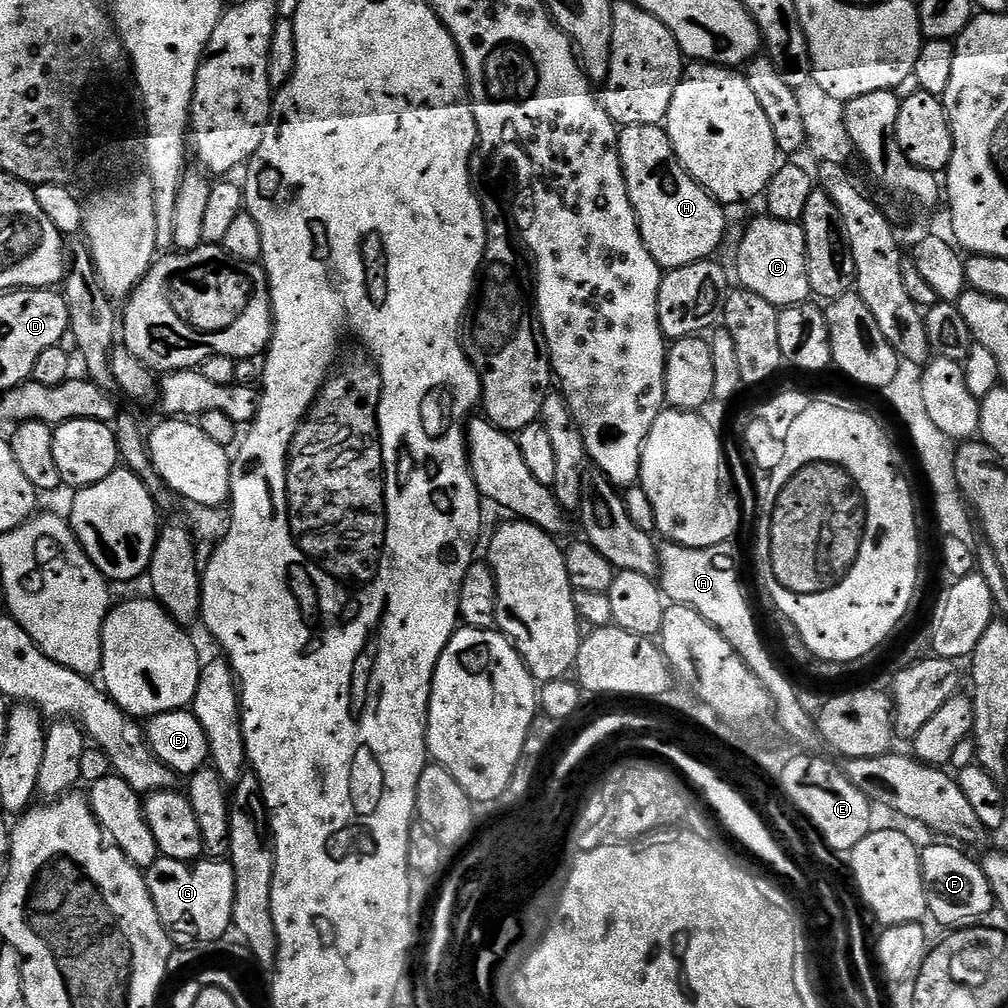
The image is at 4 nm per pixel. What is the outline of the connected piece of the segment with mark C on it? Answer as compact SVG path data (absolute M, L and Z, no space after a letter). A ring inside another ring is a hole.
M761 214L749 228L743 229L740 245L734 254L739 287L766 298L766 302L781 310L809 303L812 287L803 223L775 220L773 216Z

